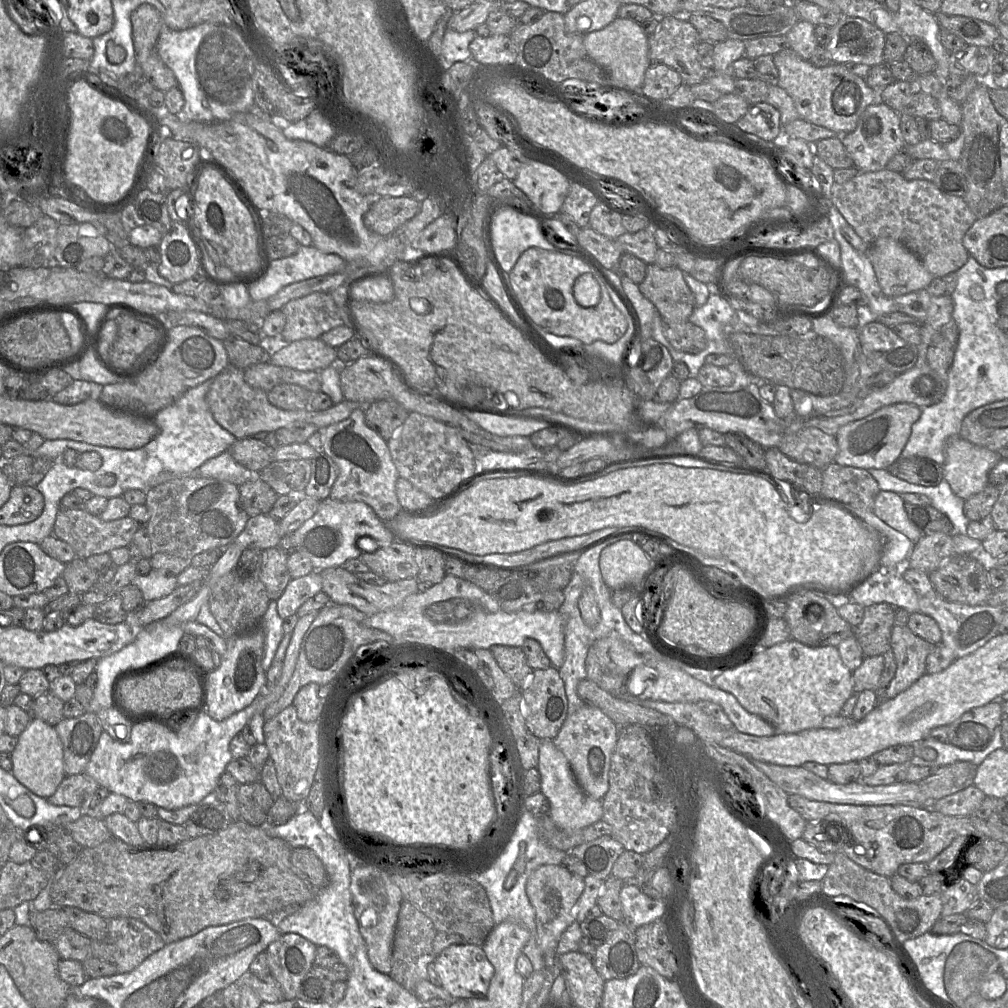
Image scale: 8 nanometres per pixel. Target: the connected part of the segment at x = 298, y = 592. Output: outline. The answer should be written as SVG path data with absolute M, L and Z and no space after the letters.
M314 570L306 576L292 578L282 596L276 600L278 614L282 619L296 614L304 602L321 591L320 571Z

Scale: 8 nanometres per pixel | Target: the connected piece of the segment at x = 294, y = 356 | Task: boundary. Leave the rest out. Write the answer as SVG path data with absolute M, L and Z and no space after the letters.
M280 338L278 345L272 349L270 363L301 371L322 371L337 363L337 348L326 344L321 338L291 343Z

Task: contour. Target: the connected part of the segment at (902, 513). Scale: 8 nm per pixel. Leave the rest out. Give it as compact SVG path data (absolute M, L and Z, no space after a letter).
M881 490L875 499L873 512L915 544L921 539L923 533L909 520L904 503L903 498L898 493Z

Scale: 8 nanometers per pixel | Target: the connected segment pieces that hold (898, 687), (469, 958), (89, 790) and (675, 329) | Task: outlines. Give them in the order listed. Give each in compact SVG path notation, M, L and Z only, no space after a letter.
M895 624L890 636L897 669L887 688L876 688L878 702L894 698L926 674L926 659L935 644L915 635L907 625Z
M453 944L433 961L441 987L456 999L484 998L494 975L494 967L481 946Z
M86 773L66 775L48 801L54 805L81 807L100 785Z
M655 263L647 264L644 280L638 285L641 293L656 307L663 322L663 334L671 346L688 354L698 354L707 347L707 337L704 330L690 321L695 309L692 291L678 267L660 268Z

